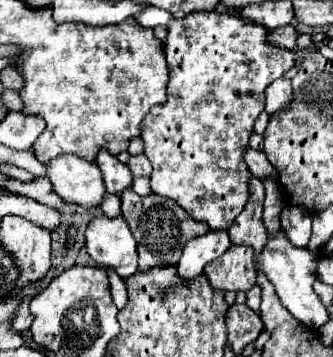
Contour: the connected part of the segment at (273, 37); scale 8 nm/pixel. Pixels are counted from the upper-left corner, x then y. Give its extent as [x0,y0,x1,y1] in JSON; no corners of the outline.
[267,26,297,50]

